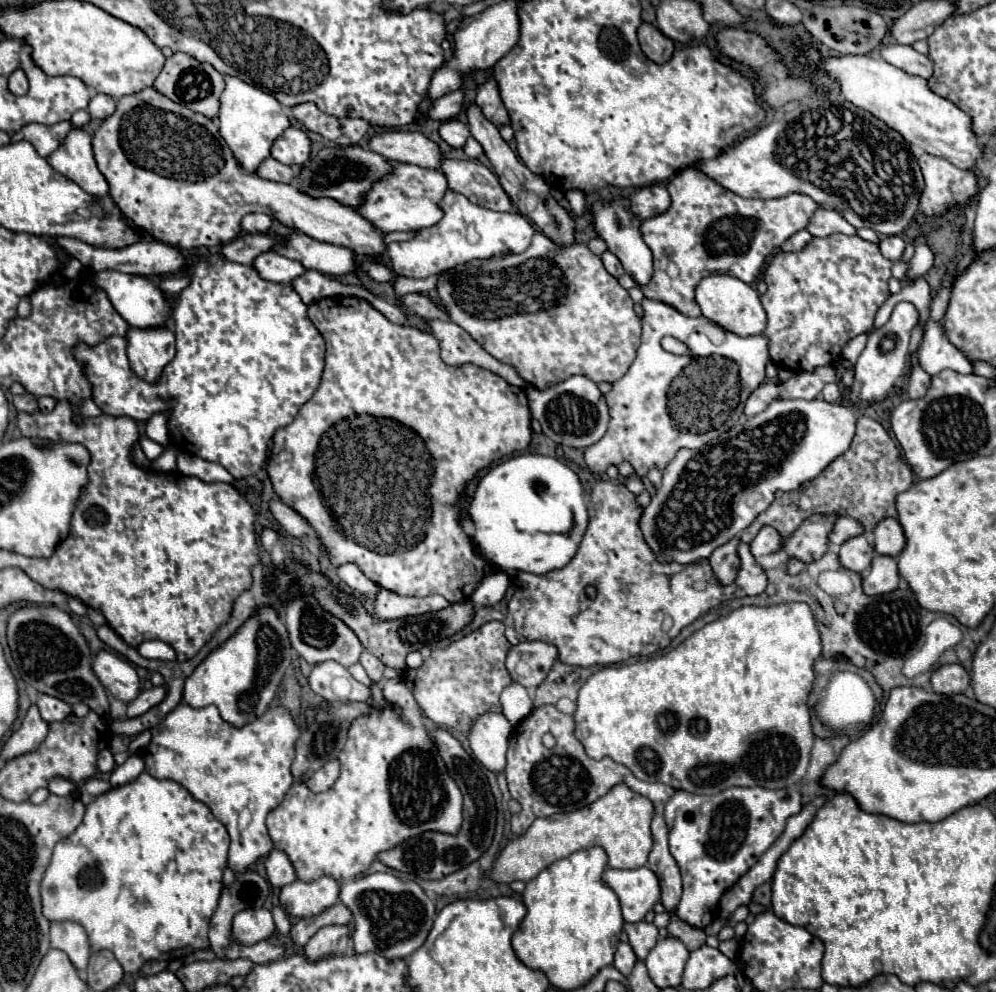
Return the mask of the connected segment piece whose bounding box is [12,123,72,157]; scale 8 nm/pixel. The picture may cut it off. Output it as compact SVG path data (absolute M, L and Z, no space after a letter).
M28 123L12 135L12 141L16 143L16 141L26 139L28 143L34 145L38 155L48 157L50 151L54 151L54 147L58 147L58 143L62 143L62 139L66 137L66 131L70 131L70 127L72 127L72 123L56 123L50 127L40 125L40 123Z

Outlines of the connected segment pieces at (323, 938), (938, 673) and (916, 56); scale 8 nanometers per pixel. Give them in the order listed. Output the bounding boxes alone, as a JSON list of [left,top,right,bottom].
[[304,925,348,959],[930,663,970,695],[880,43,934,79]]

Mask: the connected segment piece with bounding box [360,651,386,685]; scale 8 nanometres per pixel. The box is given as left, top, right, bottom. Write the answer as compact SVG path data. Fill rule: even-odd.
M364 651L362 653L362 657L360 657L360 663L362 663L362 667L366 669L366 673L368 673L368 677L372 679L372 683L380 683L382 681L382 673L384 673L384 663L380 661L380 659L376 659L374 655L370 655L368 651Z

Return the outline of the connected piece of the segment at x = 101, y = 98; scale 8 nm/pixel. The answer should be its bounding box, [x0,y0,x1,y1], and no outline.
[88,93,116,119]

